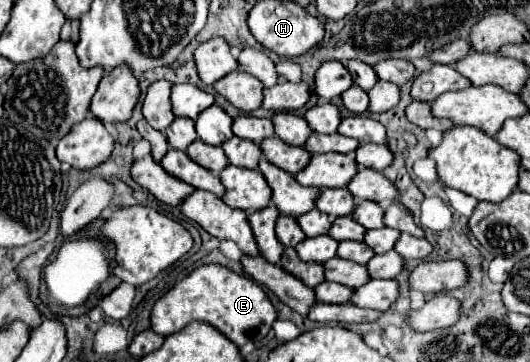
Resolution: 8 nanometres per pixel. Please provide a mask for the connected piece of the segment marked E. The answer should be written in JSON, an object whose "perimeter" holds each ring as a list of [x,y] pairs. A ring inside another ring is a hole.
{"perimeter":[[[211,263],[189,273],[155,303],[151,311],[151,329],[167,337],[181,331],[191,321],[207,321],[239,345],[241,341],[261,341],[271,331],[275,319],[277,311],[257,281]]]}

